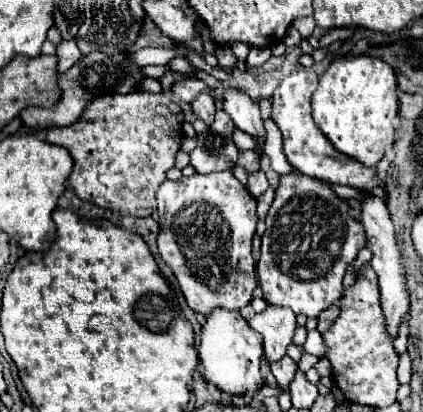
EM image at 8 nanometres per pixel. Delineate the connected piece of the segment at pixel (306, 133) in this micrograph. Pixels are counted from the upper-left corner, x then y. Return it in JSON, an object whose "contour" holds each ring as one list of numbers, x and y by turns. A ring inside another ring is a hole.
{"contour":[[301,69,297,73,291,73,285,77,279,87,273,93,273,113,271,119,277,123,277,127,283,133,283,145,285,155,289,163,303,175,327,181,327,183,339,183,349,185,357,189,373,189,379,185,379,177,375,173,375,167,365,167,363,163,339,153,331,141,323,133,319,133,319,127,313,123,311,117,311,95,317,89,317,73,313,69]]}

